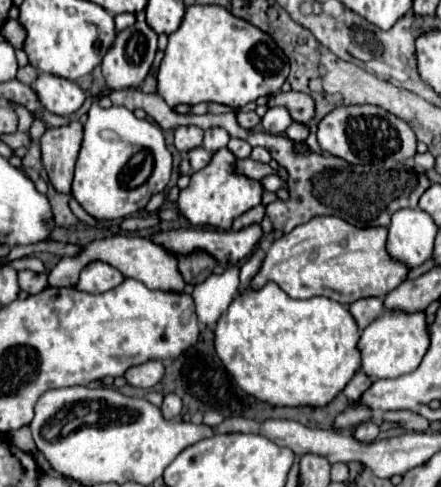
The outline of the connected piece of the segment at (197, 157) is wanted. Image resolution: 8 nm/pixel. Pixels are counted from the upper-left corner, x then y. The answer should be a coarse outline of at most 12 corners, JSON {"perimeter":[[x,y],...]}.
{"perimeter":[[204,147],[186,153],[192,171],[208,165],[212,153]]}

